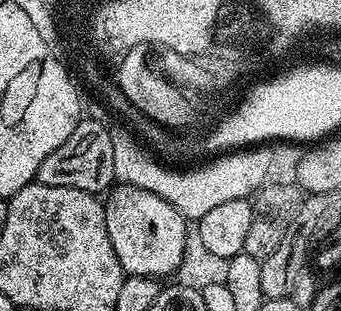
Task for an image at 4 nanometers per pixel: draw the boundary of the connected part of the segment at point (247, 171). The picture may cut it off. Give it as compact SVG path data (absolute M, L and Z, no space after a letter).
M114 129L111 130L110 136L114 146L115 180L118 183L148 189L148 193L156 193L164 197L164 201L171 203L190 221L202 219L204 213L208 213L215 205L221 205L223 201L240 199L240 193L248 193L248 187L257 191L271 178L270 166L273 165L274 159L270 156L270 147L266 145L255 145L249 149L222 153L203 162L201 164L203 167L194 167L191 171L178 171L182 169L175 169L159 161L153 154L150 156L128 132Z

